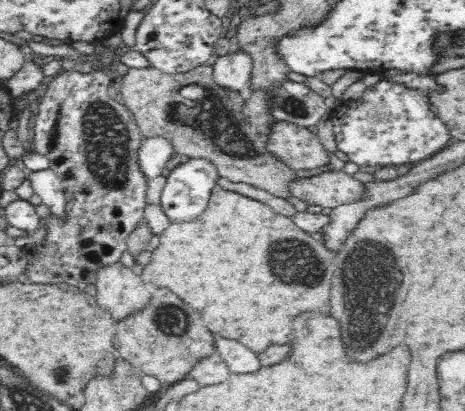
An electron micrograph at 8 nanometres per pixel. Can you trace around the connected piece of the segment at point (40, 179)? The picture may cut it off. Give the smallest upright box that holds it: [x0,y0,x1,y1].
[28,168,69,223]

